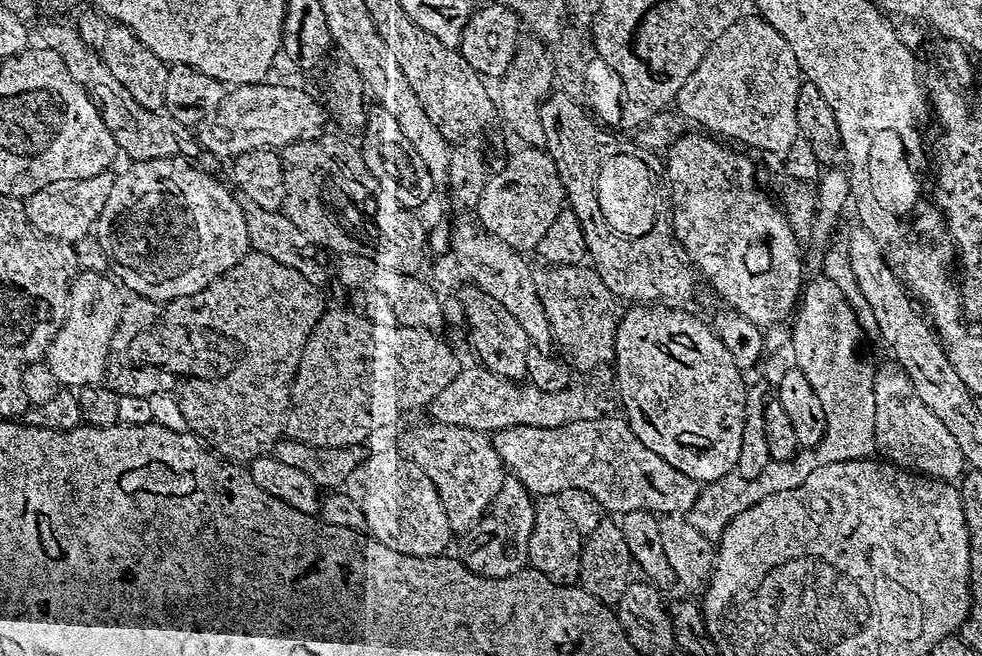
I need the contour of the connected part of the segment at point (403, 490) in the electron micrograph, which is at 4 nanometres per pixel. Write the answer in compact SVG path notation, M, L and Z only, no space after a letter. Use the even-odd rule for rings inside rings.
M378 452L367 455L350 474L344 485L344 494L348 502L358 508L365 528L381 547L402 556L443 555L447 551L452 528L447 517L434 505L433 495L426 494L421 485L423 483L395 453Z

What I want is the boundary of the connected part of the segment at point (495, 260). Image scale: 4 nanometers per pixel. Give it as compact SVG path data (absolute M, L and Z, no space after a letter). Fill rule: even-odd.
M468 224L453 227L449 248L440 258L443 272L460 280L456 282L473 284L484 296L495 301L501 311L509 315L531 339L546 336L549 333L547 320L541 308L541 300L531 284L533 268L530 268L517 249L473 228Z

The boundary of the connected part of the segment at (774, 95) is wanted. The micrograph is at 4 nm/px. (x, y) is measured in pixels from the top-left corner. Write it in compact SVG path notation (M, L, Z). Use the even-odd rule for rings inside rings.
M759 14L748 15L741 15L734 26L730 26L730 30L726 30L726 34L722 34L722 38L714 42L714 46L710 46L694 74L690 74L682 90L678 90L674 108L692 123L689 125L721 141L731 142L733 145L745 144L760 152L787 154L800 136L800 127L796 121L796 99L802 83L798 58L794 58L790 42L786 42L786 38L782 38L782 34L778 34L778 30L770 26L770 22L766 22Z

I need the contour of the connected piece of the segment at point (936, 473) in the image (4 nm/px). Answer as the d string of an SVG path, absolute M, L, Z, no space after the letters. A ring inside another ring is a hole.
M887 362L872 376L874 390L874 434L879 455L889 464L933 480L956 482L966 463L958 446L934 418L914 390L910 378L895 362Z

